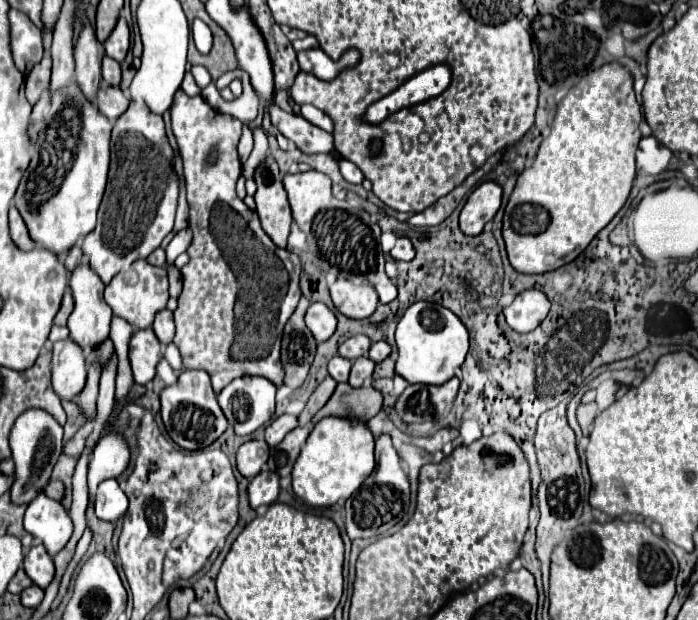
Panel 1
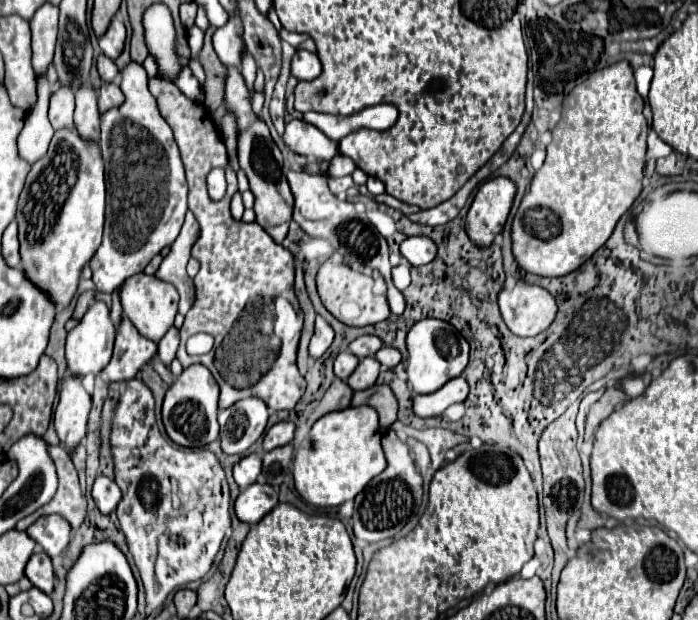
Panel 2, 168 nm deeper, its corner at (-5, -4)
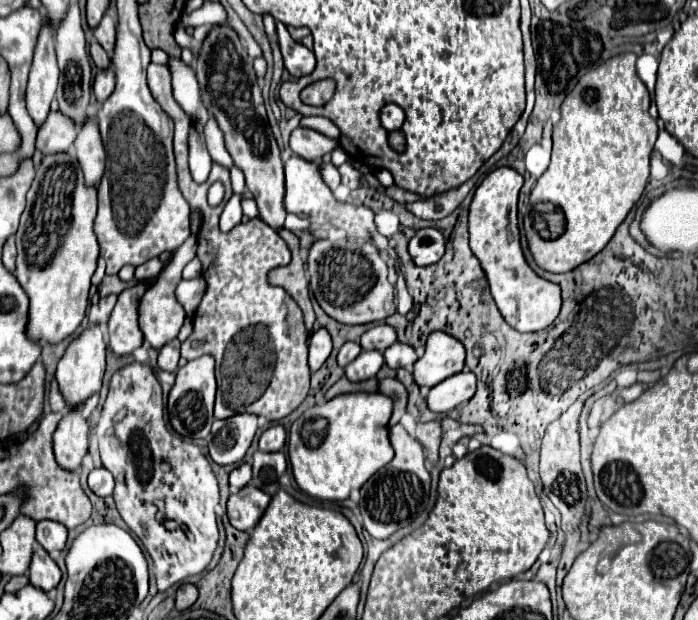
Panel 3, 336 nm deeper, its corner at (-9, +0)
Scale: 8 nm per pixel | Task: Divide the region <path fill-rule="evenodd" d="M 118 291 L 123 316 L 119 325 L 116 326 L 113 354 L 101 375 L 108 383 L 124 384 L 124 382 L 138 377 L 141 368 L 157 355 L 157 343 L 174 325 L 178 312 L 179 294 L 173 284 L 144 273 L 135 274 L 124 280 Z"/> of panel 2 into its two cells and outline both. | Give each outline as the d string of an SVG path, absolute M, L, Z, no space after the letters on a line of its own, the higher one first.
M138 273L124 280L118 291L120 292L123 315L130 319L131 324L142 336L155 343L160 342L168 329L174 325L178 312L179 294L176 287L169 282L156 279L153 275Z
M125 315L116 327L113 354L101 375L108 383L124 384L138 377L141 368L157 355L158 345L142 336Z

